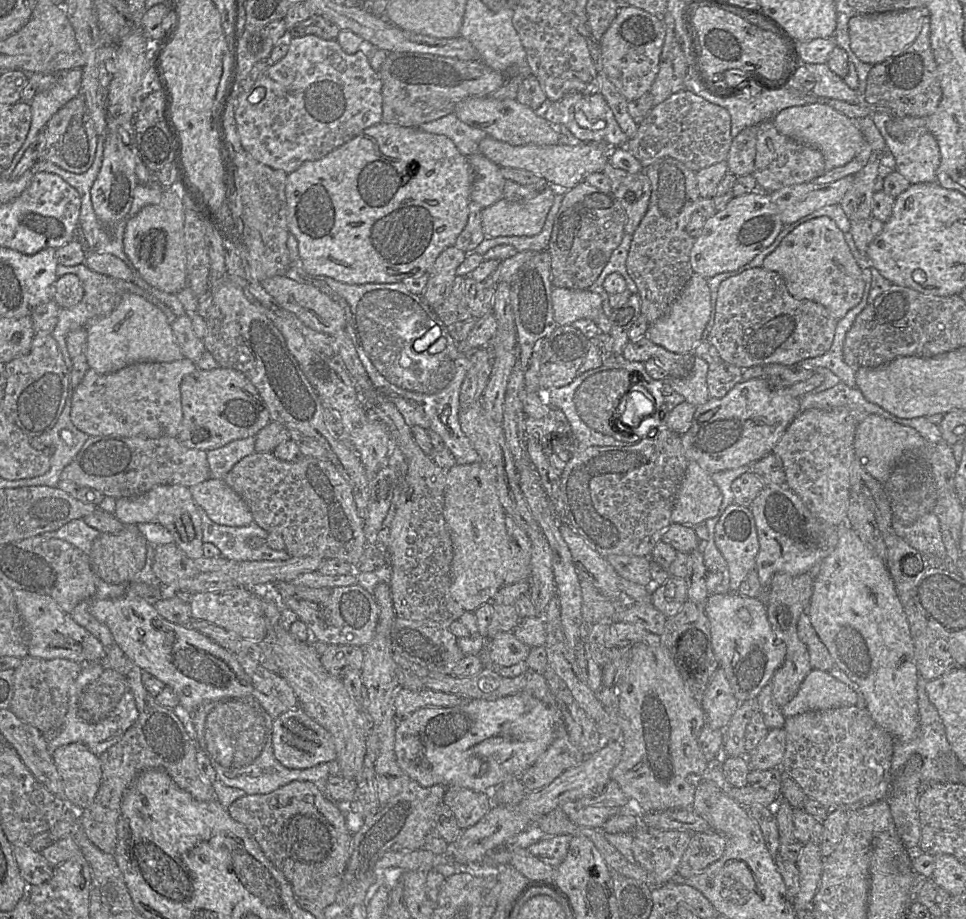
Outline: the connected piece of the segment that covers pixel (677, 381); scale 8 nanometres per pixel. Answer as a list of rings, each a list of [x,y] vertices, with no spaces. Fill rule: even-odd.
[[[696,356],[694,366],[686,377],[668,376],[666,382],[675,392],[682,395],[685,401],[697,407],[710,398],[706,380],[708,371],[708,363]]]

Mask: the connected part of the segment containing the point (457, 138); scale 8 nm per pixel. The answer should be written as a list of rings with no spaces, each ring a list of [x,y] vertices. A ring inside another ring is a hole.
[[[454,112],[417,128],[427,133],[446,136],[464,156],[479,152],[480,141],[488,136],[484,131],[462,122]]]

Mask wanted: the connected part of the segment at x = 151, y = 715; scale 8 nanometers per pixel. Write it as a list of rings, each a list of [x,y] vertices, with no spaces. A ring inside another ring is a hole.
[[[115,643],[107,648],[101,664],[104,669],[111,668],[125,677],[139,713],[136,722],[122,738],[99,756],[102,770],[100,786],[92,804],[81,811],[81,825],[90,842],[102,852],[114,854],[122,798],[142,772],[150,769],[165,771],[182,790],[197,801],[216,800],[216,794],[213,785],[200,776],[195,741],[189,736],[184,723],[174,710],[160,706],[145,689],[141,680],[142,669]]]

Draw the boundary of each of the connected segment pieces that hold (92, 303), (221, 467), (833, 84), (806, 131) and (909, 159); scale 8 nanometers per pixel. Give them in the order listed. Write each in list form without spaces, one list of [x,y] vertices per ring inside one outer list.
[[[58,264],[56,274],[58,278],[66,274],[76,275],[81,280],[84,288],[84,297],[79,304],[72,308],[60,309],[58,315],[58,323],[52,332],[52,336],[58,344],[66,366],[70,372],[72,369],[72,361],[67,348],[68,334],[72,330],[75,330],[77,328],[87,327],[88,323],[91,320],[109,315],[112,311],[115,310],[125,294],[138,294],[139,287],[136,284],[131,283],[130,281],[124,281],[122,279],[117,279],[94,272],[90,270],[85,264],[79,264],[76,266],[64,266]]]
[[[255,436],[234,440],[227,445],[207,451],[210,479],[224,479],[231,469],[244,457],[253,454]]]
[[[801,63],[815,77],[812,93],[821,98],[845,101],[852,105],[870,106],[864,95],[859,96],[856,90],[849,88],[844,80],[832,72],[826,63]]]
[[[809,104],[782,110],[774,119],[776,129],[807,146],[818,149],[824,157],[824,170],[841,167],[856,158],[865,144],[865,138],[856,120],[825,104]]]
[[[873,113],[874,124],[883,136],[887,149],[896,162],[896,171],[911,184],[936,181],[936,171],[941,161],[938,143],[929,132],[914,132],[905,140],[893,138],[887,129],[892,119],[886,113]]]

